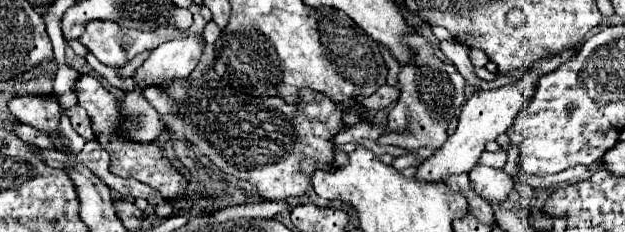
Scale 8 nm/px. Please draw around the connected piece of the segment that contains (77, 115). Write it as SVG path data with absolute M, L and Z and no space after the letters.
M73 105L73 107L69 107L69 109L63 109L63 107L61 107L61 115L67 115L67 117L71 119L73 129L75 129L85 141L93 141L93 139L97 137L97 135L93 133L93 123L91 123L91 119L89 119L89 115L85 113L83 107L79 107L79 105Z

